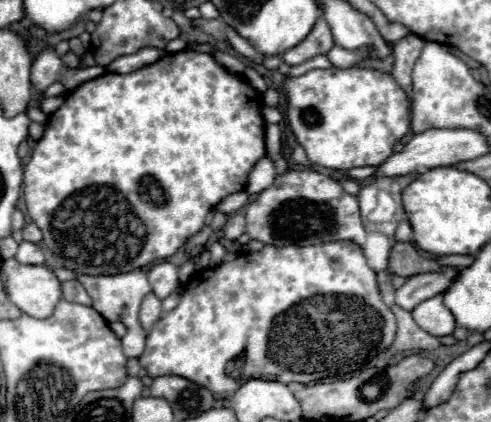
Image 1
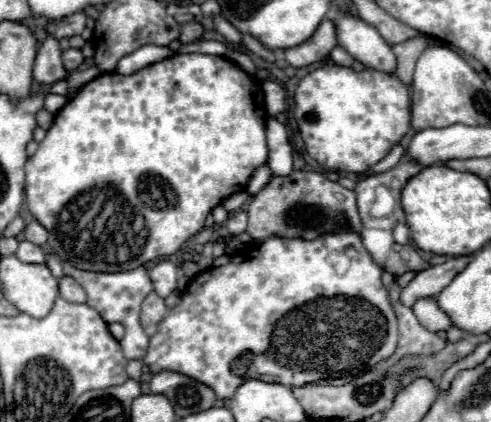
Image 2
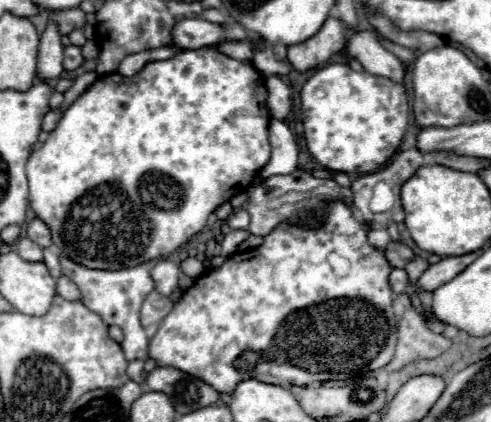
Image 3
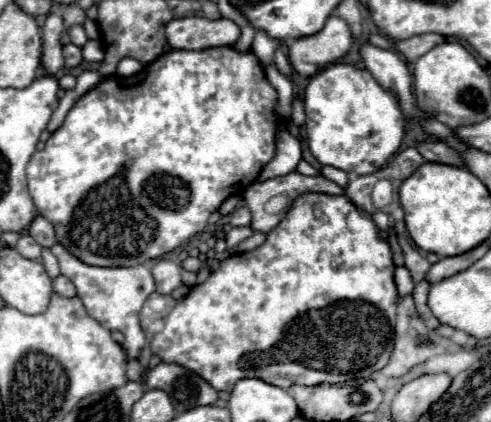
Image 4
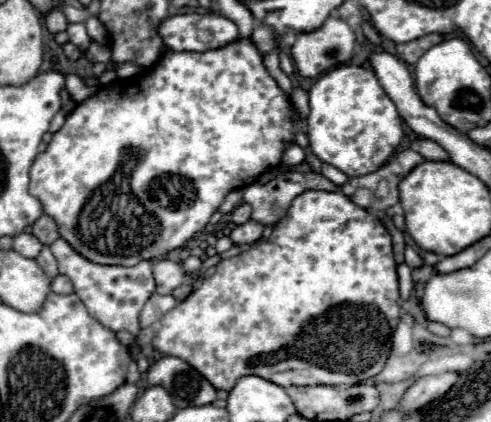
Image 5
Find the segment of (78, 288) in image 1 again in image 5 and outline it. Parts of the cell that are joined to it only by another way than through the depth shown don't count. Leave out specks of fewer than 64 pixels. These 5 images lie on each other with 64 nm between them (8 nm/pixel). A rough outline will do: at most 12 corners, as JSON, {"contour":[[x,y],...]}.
{"contour":[[66,276],[52,280],[52,292],[72,294],[72,282]]}

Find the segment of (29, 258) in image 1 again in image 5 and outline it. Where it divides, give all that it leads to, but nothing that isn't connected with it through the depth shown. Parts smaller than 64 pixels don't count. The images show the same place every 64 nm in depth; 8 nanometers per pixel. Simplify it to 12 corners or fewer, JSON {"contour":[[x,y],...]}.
{"contour":[[22,232],[14,238],[14,250],[36,258],[42,244],[34,234]]}

